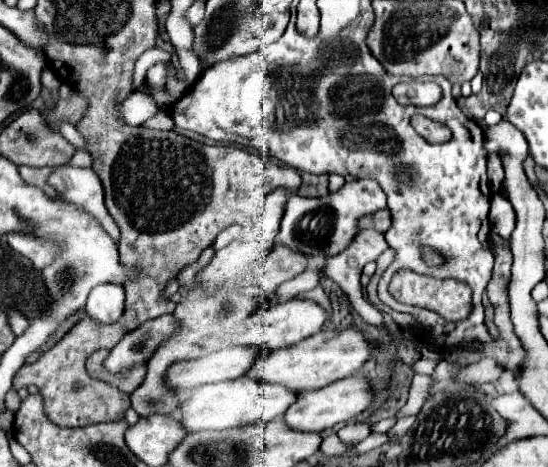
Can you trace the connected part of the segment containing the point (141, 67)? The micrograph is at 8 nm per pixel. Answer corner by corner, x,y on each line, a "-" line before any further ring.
151,48
151,50
147,50
147,52
137,60
137,64
135,64
135,78
133,78
135,88
141,86
141,82
145,80
147,68
149,68
153,62
167,62
167,60
171,60
171,54
169,54
169,52
165,52
165,50
161,50
161,48

